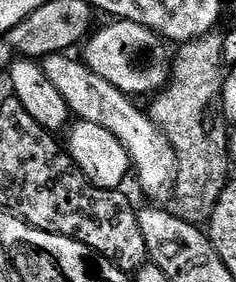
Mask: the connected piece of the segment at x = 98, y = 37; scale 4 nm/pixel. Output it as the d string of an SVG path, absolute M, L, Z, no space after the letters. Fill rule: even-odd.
M113 19L108 23L110 25L103 26L93 38L90 36L84 42L83 60L89 69L95 71L95 75L107 79L111 87L130 95L153 95L164 89L173 71L174 58L171 56L171 49L169 53L170 42L148 25L120 19Z

